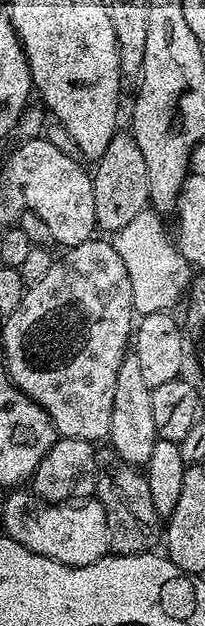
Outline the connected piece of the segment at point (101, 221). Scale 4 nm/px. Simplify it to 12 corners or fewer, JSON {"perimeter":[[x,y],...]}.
{"perimeter":[[117,132],[91,174],[94,215],[115,235],[149,208],[138,143]]}

